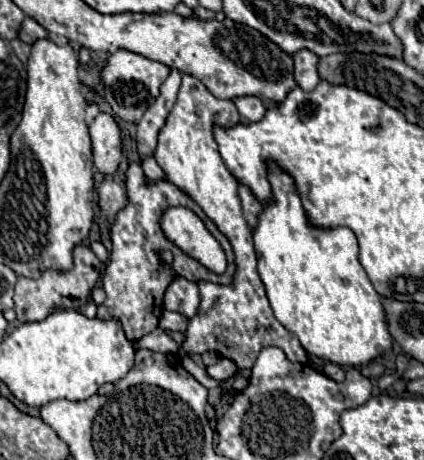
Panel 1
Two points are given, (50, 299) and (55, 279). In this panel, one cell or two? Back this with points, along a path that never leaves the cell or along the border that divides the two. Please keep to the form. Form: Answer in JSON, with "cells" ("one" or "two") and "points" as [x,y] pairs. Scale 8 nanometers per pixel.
{"cells":"one","points":[[46,290]]}

